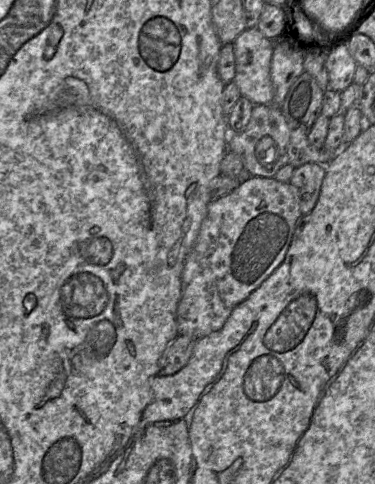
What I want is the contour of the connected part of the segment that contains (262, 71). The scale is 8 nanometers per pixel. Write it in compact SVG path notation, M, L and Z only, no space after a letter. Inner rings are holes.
M257 27L247 28L233 41L235 77L241 96L254 105L273 102L274 87L270 68L274 41L266 38Z

